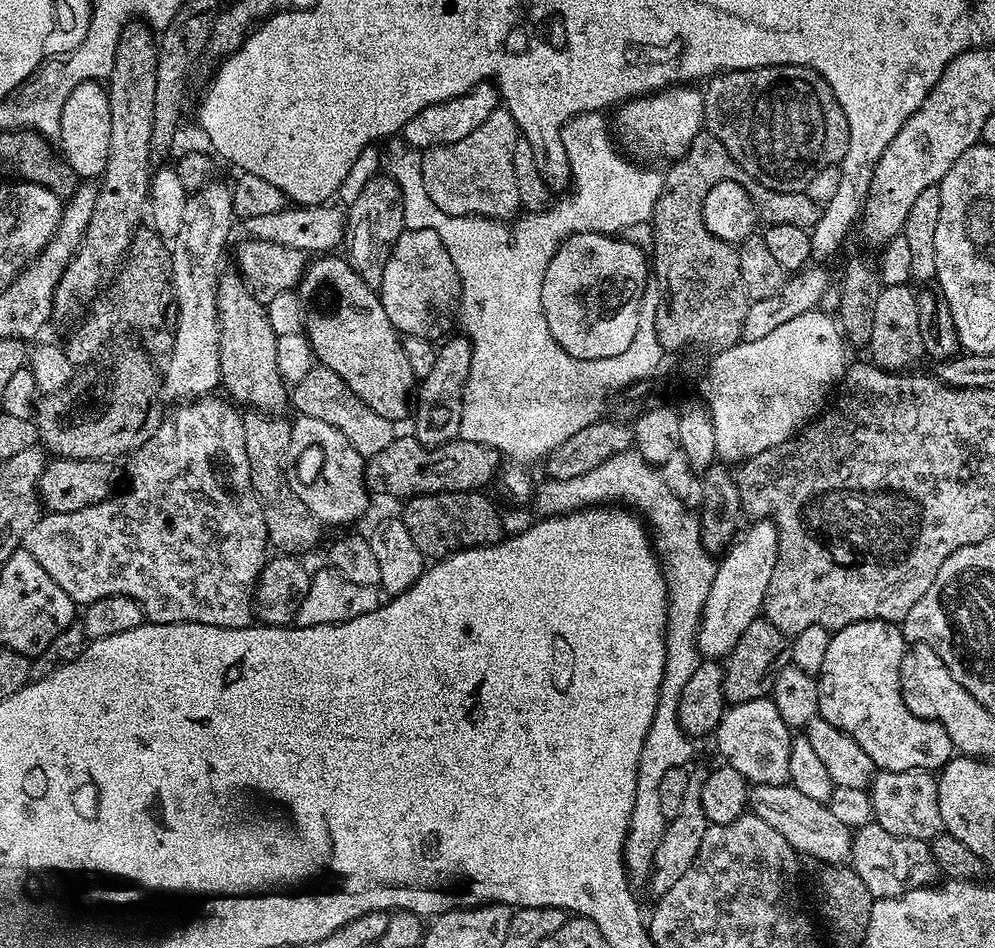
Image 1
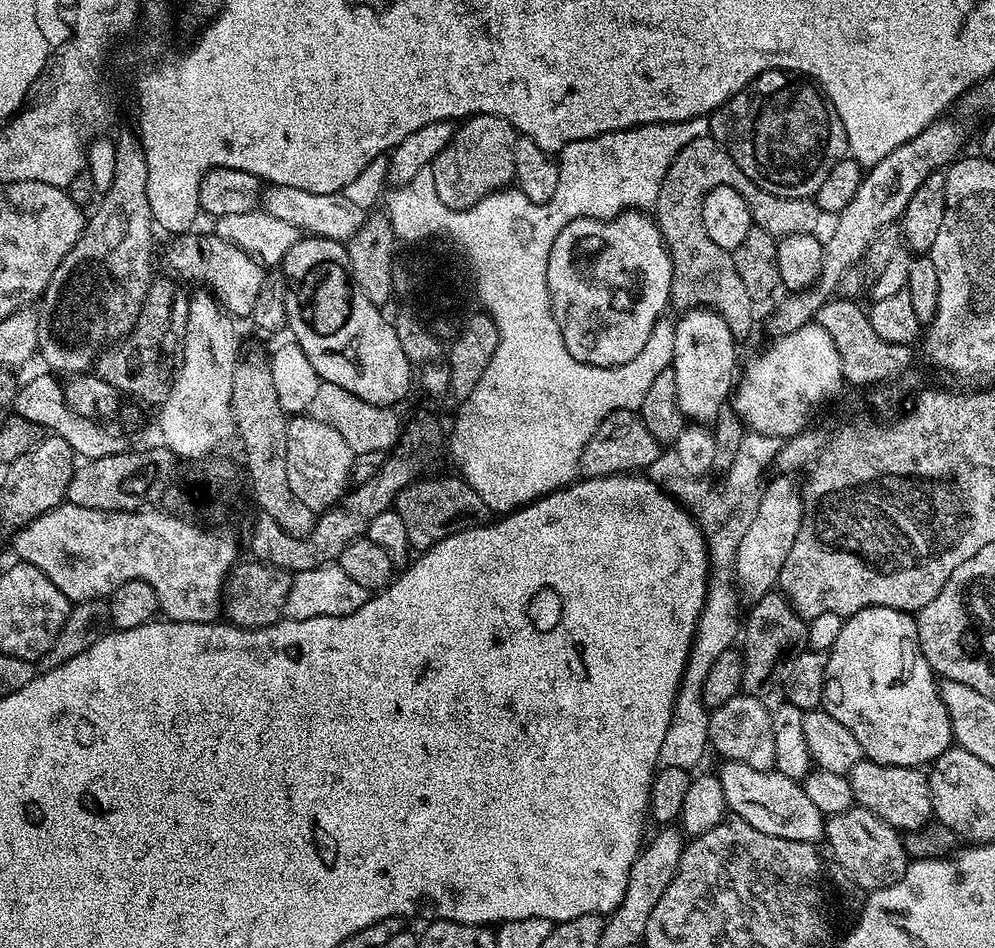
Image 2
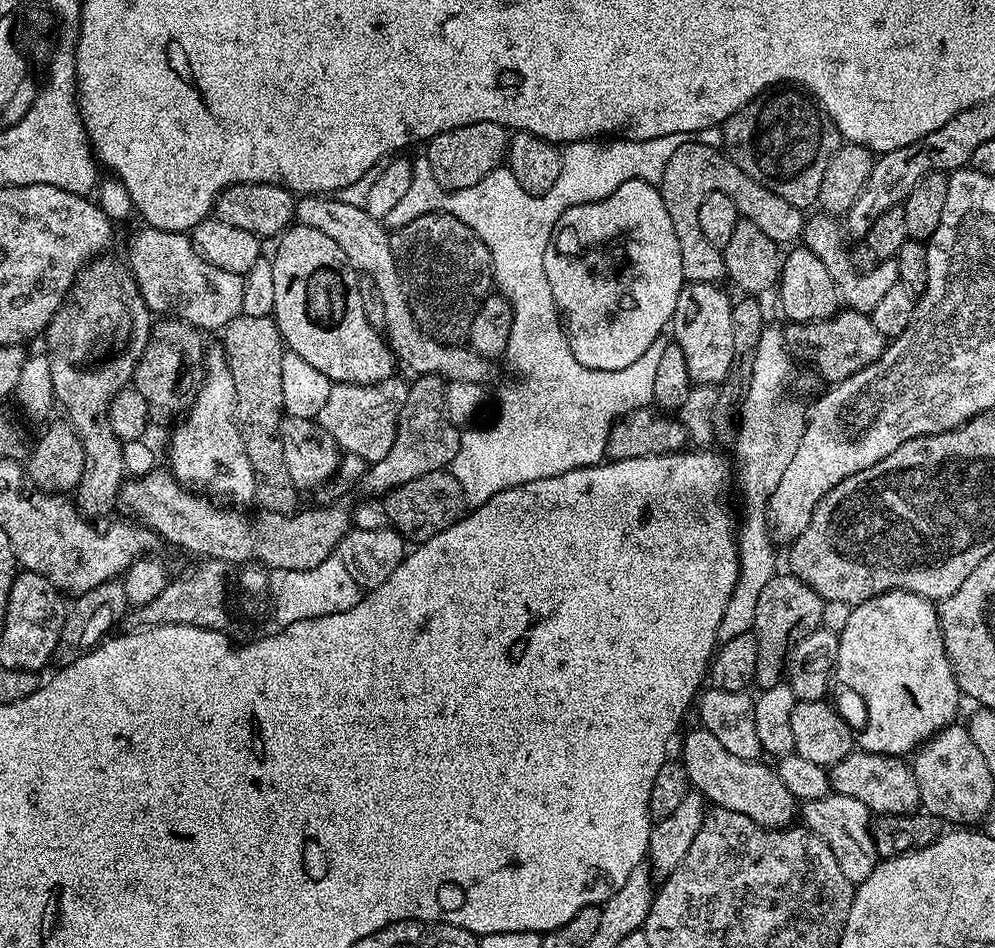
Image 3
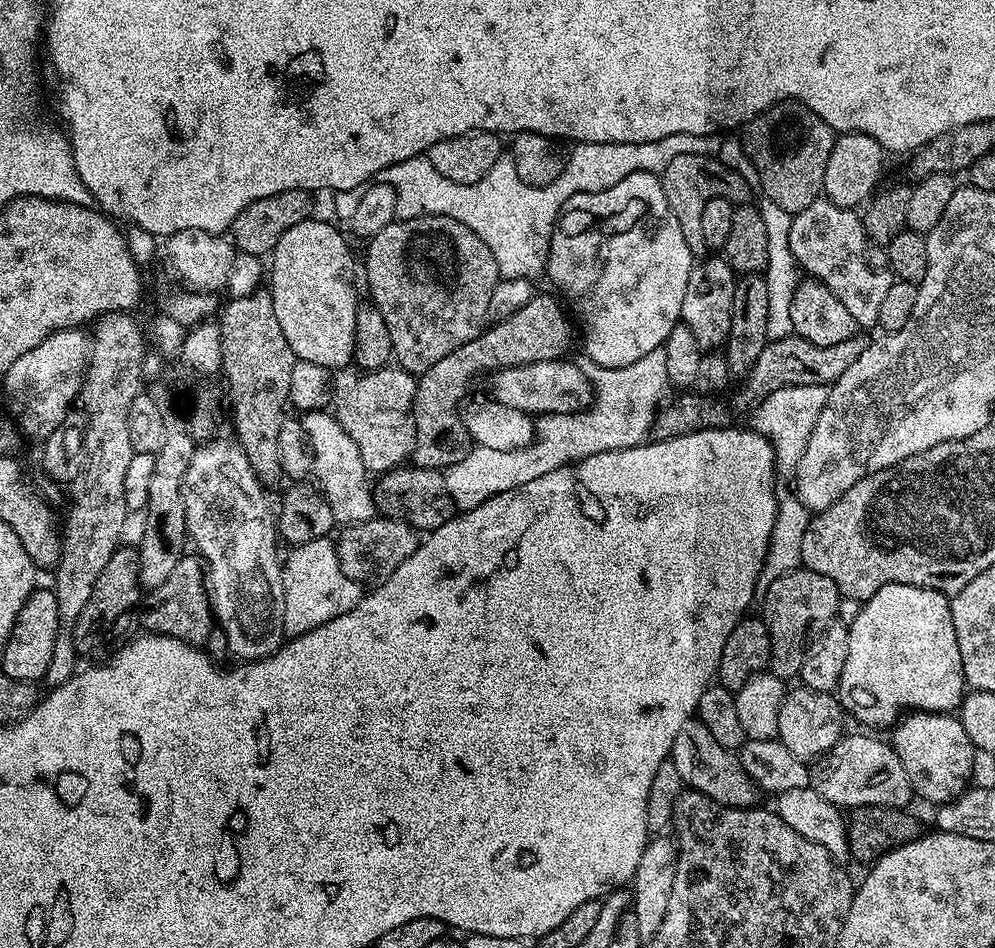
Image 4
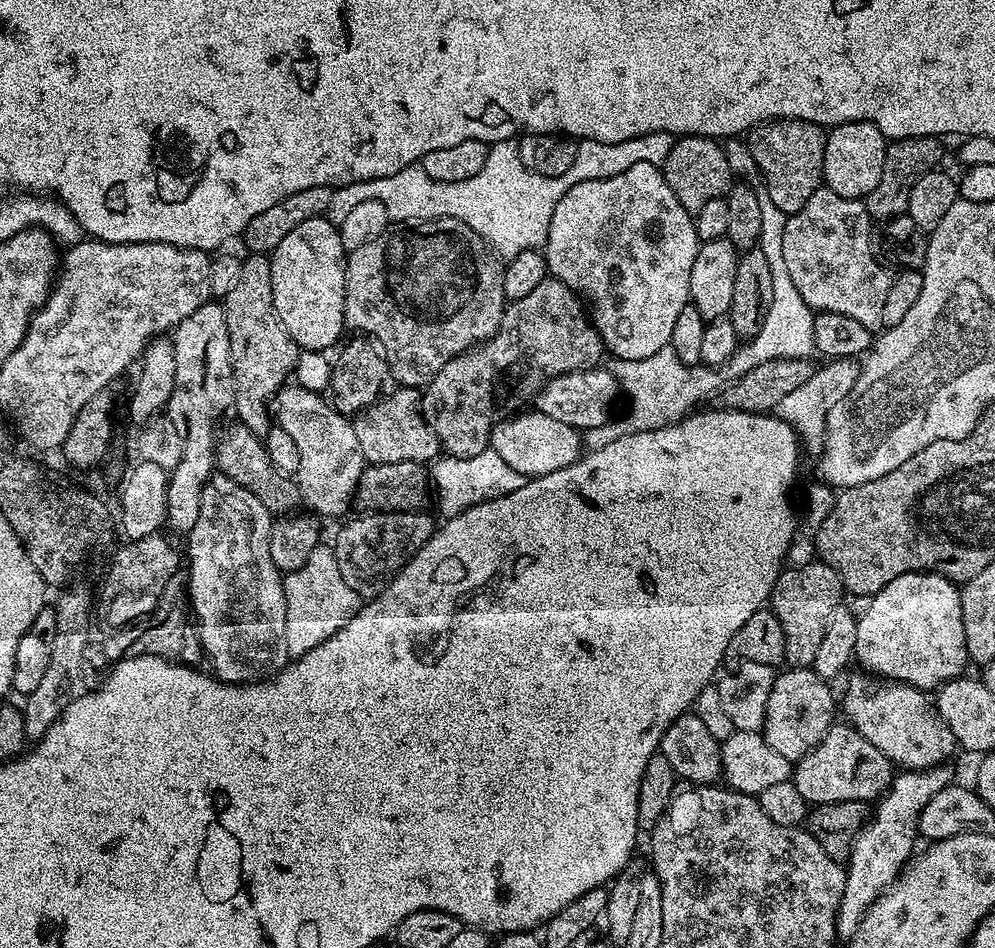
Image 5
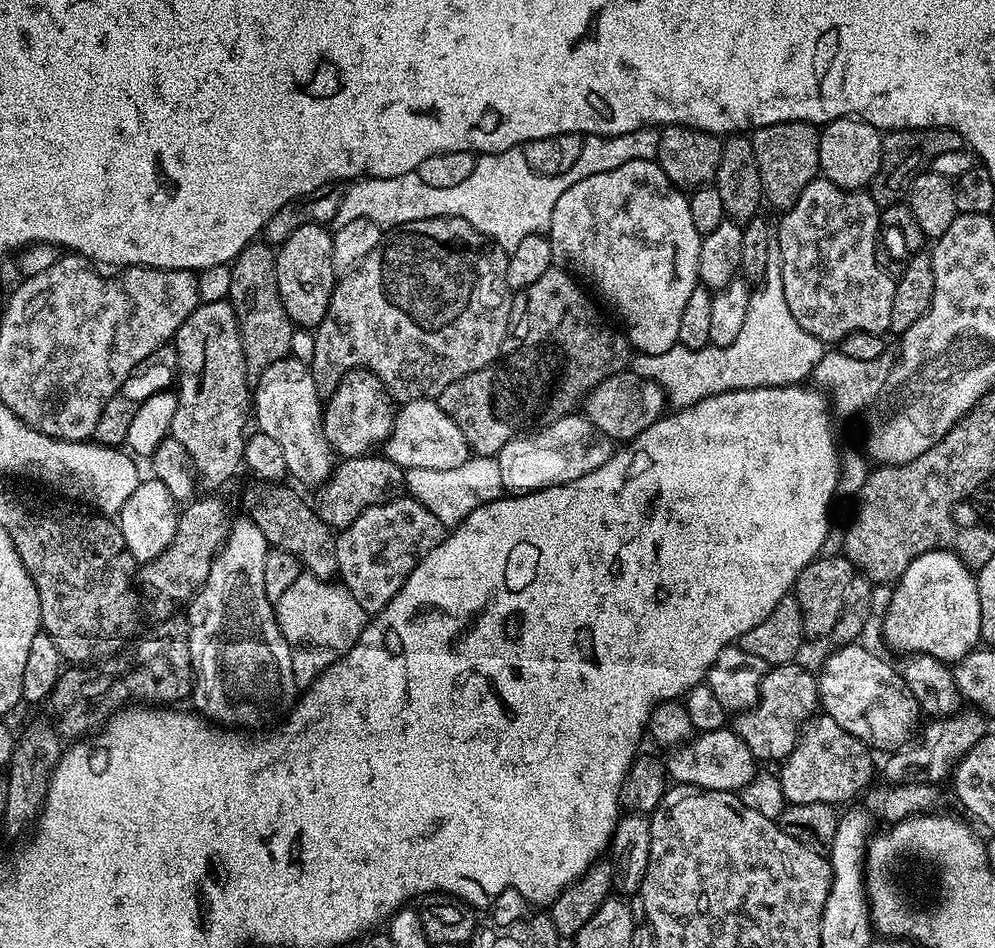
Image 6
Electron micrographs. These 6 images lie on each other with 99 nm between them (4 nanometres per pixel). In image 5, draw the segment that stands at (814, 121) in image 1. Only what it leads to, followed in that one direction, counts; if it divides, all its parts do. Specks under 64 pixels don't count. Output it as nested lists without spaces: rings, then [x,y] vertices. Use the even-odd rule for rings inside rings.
[[[769,120],[757,124],[747,133],[746,139],[748,152],[764,179],[767,203],[789,214],[802,210],[824,178],[825,129],[809,120]]]

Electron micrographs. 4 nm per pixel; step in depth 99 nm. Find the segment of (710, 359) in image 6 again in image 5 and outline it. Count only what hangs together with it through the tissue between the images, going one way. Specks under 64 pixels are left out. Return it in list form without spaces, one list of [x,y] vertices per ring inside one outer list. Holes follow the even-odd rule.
[[[762,203],[762,234],[758,247],[762,254],[766,254],[766,258],[770,258],[770,271],[774,273],[774,302],[770,302],[770,310],[762,322],[759,334],[741,343],[736,353],[729,358],[726,365],[729,377],[747,376],[771,360],[803,360],[811,357],[816,347],[813,309],[809,308],[808,303],[798,294],[794,282],[790,282],[790,274],[786,274],[786,262],[782,258],[782,234],[786,230],[788,217],[789,213],[778,210],[778,206]],[[672,347],[658,350],[658,354],[650,354],[650,358],[641,360],[613,359],[610,371],[619,391],[628,395],[628,413],[619,420],[589,428],[586,432],[586,444],[589,449],[606,446],[606,442],[614,442],[620,436],[628,436],[632,432],[658,430],[667,424],[675,424],[684,419],[697,407],[699,400],[719,393],[722,387],[721,373],[715,368],[701,363],[684,364],[678,354],[674,354]]]

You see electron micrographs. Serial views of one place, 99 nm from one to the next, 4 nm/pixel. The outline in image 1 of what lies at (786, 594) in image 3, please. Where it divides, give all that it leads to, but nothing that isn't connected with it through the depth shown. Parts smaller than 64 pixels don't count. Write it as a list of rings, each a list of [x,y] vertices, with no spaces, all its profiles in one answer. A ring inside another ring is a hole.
[[[763,618],[750,622],[750,626],[746,626],[746,630],[742,630],[742,638],[738,638],[734,650],[729,652],[726,657],[724,664],[725,701],[729,705],[733,705],[767,697],[774,686],[774,678],[778,678],[778,674],[783,670],[785,664],[789,663],[789,660],[790,640],[782,630],[778,630],[778,626],[774,626],[769,620]]]

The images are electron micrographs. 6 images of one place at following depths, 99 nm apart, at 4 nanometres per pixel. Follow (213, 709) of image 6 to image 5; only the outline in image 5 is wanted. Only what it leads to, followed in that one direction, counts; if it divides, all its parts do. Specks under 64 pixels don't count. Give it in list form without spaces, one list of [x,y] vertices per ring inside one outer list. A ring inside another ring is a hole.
[[[223,474],[213,475],[211,481],[204,485],[204,493],[202,494],[202,502],[200,503],[200,509],[198,510],[198,522],[194,522],[192,531],[187,533],[186,540],[188,540],[188,556],[186,552],[186,568],[188,564],[188,574],[186,573],[186,589],[187,599],[190,601],[190,612],[194,617],[196,615],[196,628],[200,631],[200,644],[204,647],[204,652],[208,655],[208,660],[212,663],[210,667],[211,675],[216,679],[224,681],[226,684],[251,684],[257,680],[267,680],[276,675],[276,673],[284,669],[284,665],[289,663],[290,657],[288,654],[288,647],[286,646],[286,598],[284,597],[284,581],[282,579],[282,573],[276,568],[274,562],[270,558],[270,536],[274,523],[273,513],[266,510],[266,506],[262,506],[262,502],[258,502],[258,498],[254,498],[254,494],[250,494],[250,490],[238,487],[235,482],[230,479],[229,476]]]

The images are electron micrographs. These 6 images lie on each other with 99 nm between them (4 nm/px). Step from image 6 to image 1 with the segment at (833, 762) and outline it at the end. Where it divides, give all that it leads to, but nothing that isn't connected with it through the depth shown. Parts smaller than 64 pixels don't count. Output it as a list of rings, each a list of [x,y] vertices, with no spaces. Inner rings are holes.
[[[915,768],[905,772],[877,771],[873,775],[870,793],[875,823],[895,836],[909,836],[931,842],[944,832],[942,810],[938,810],[937,777],[931,771]]]

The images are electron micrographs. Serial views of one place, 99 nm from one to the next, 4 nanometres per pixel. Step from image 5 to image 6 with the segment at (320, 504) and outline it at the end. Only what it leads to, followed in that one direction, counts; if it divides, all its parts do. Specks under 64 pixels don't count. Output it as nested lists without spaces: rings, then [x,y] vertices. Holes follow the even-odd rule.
[[[285,358],[274,362],[259,373],[260,381],[255,381],[254,391],[250,396],[250,412],[256,415],[255,427],[261,432],[270,434],[278,446],[282,446],[282,455],[286,457],[288,476],[301,480],[304,484],[319,486],[332,475],[334,471],[334,453],[324,437],[322,427],[322,396],[316,391],[316,383],[312,377],[312,369],[305,361],[295,358]]]

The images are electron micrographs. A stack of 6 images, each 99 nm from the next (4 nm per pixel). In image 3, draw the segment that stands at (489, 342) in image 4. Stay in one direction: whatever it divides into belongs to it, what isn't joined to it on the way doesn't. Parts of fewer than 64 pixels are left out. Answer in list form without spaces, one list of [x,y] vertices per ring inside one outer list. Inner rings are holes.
[[[417,375],[413,380],[416,381],[408,384],[406,402],[400,411],[398,430],[394,434],[394,446],[390,446],[386,458],[375,461],[369,467],[368,473],[359,482],[359,491],[364,491],[365,497],[380,498],[406,482],[414,482],[414,478],[422,478],[422,474],[443,472],[454,462],[454,454],[458,454],[461,429],[449,420],[444,409],[444,386],[446,383],[444,377]]]

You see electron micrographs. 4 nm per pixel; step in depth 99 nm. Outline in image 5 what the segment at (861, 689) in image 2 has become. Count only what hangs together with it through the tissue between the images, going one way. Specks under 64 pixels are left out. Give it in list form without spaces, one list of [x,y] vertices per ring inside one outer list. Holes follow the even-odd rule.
[[[907,572],[894,578],[894,582],[873,596],[867,615],[858,620],[855,663],[860,663],[864,667],[861,669],[873,677],[909,684],[921,690],[935,690],[947,680],[965,675],[967,668],[964,667],[969,667],[970,661],[966,650],[960,593],[961,589],[953,581],[939,576],[937,572]]]

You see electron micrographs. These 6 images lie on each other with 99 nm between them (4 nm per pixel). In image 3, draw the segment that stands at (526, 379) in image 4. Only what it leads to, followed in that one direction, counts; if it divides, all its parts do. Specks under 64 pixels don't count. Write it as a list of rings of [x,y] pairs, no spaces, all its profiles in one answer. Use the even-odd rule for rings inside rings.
[[[324,194],[301,195],[296,202],[296,220],[334,238],[334,242],[342,246],[342,254],[346,254],[357,273],[371,277],[383,304],[386,305],[383,331],[386,333],[388,347],[401,365],[405,364],[412,374],[443,376],[445,381],[478,382],[483,385],[489,383],[493,364],[489,357],[480,356],[467,346],[441,342],[427,334],[417,323],[410,300],[408,304],[409,289],[392,249],[389,229],[381,221],[374,219],[364,208],[352,206],[350,202],[342,202],[337,198],[329,198]]]

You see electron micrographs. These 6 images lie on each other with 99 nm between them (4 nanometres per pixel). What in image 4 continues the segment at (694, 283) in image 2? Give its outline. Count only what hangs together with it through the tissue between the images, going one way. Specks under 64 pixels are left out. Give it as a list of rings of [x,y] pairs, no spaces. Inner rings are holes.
[[[680,154],[666,166],[666,170],[660,174],[660,185],[663,194],[678,219],[678,226],[686,237],[686,246],[694,254],[704,254],[709,251],[706,242],[702,238],[702,211],[706,202],[712,197],[718,197],[720,192],[728,192],[728,184],[736,184],[743,176],[739,171],[728,168],[724,163],[712,158],[710,154]]]

